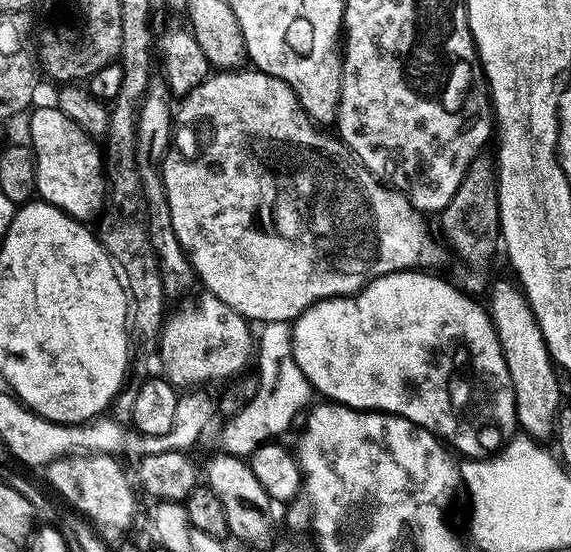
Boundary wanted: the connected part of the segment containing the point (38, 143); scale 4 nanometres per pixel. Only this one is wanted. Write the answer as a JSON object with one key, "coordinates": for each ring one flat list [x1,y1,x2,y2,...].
{"coordinates":[[52,104,36,109,28,114,28,144,33,154,33,164,37,167,36,196,68,213,70,217,89,219,85,217,91,216,98,208,97,213,107,201,102,150,98,142,96,145,92,141,94,138,73,122,63,110]]}

